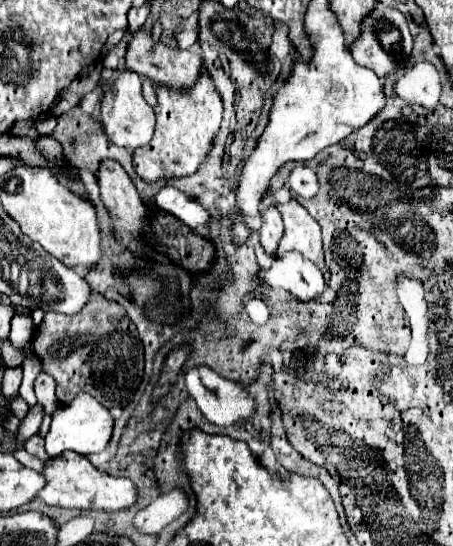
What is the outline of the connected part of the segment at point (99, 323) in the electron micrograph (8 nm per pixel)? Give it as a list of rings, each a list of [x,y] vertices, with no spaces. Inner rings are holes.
[[[92,294],[92,300],[76,316],[60,316],[56,312],[48,312],[40,330],[34,334],[34,350],[42,360],[44,372],[56,380],[56,396],[62,404],[68,404],[78,392],[88,392],[100,398],[104,404],[108,402],[110,408],[126,408],[132,402],[144,376],[144,348],[134,322],[126,316],[126,310],[122,306],[108,302],[102,294]],[[122,344],[128,344],[128,352],[122,350]]]

